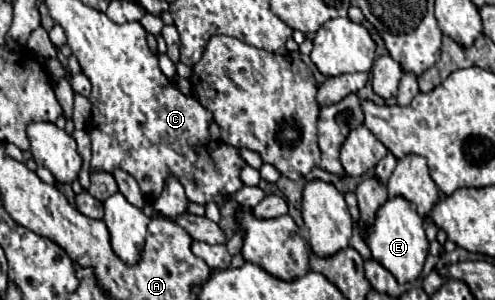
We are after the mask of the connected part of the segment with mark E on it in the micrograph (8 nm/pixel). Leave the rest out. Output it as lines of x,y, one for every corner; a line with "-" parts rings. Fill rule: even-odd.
402,198
388,200
376,214
376,222
368,230
368,246
376,262
380,262
386,270
394,274
400,284
414,282
426,262
428,256
428,240
424,234
424,220
414,212
414,204

